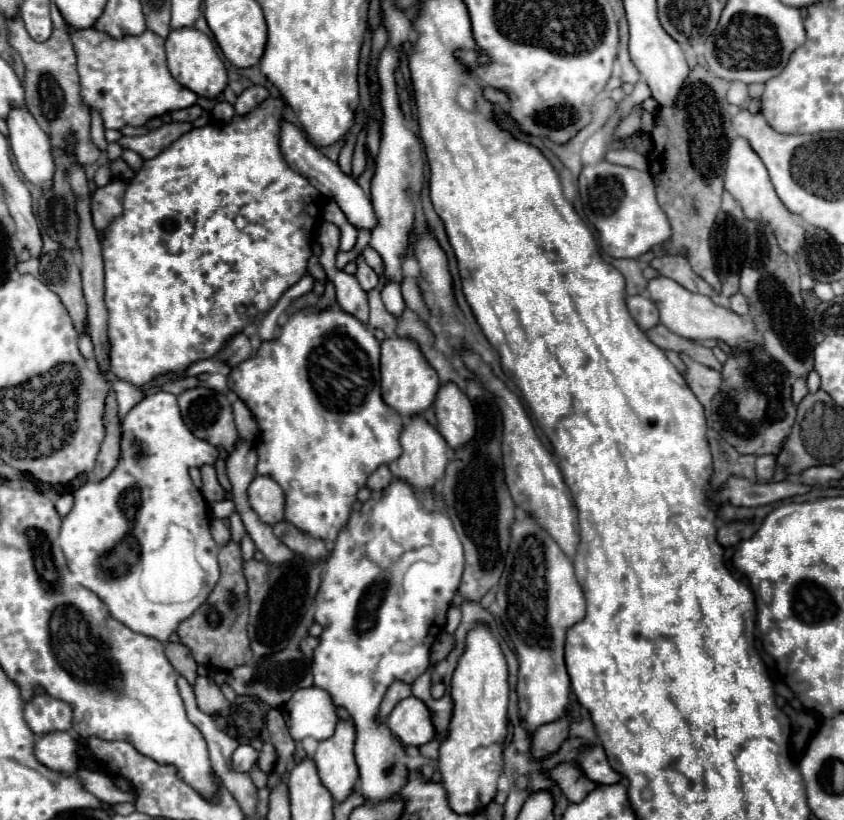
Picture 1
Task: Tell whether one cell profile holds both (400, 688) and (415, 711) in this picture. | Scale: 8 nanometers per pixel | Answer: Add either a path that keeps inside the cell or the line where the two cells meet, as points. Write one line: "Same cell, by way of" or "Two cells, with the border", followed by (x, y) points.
Two cells, with the border (386, 723), (395, 705), (412, 694)

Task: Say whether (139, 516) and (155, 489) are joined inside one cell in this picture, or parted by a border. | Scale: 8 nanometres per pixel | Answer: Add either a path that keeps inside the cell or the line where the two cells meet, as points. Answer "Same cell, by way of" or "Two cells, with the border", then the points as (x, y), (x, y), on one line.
Same cell, by way of (140, 516)

